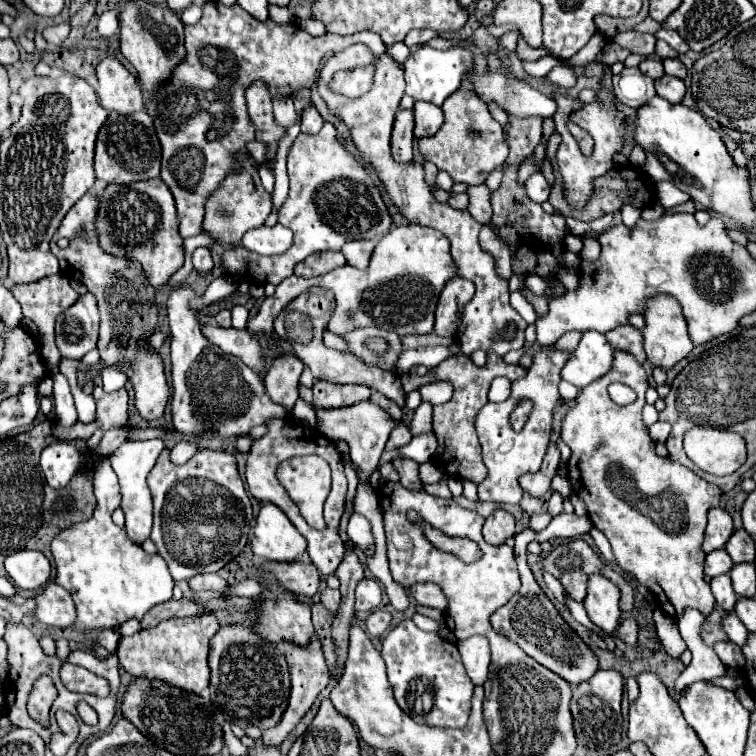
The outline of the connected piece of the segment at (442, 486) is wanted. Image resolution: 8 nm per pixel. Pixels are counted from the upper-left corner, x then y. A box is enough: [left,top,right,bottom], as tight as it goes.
[423,474,452,500]

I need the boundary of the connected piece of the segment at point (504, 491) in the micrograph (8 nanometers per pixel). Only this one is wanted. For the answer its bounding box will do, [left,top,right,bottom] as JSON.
[476,348,568,504]

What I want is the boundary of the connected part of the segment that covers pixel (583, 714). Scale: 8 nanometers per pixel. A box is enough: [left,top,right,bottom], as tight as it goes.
[572,670,624,750]

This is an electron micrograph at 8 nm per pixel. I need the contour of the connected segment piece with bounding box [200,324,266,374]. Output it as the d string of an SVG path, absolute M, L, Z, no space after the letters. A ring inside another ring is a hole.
M200 324L200 328L202 328L202 334L212 344L216 344L220 350L240 358L256 374L264 372L264 368L266 368L264 348L250 330L246 330L246 328L244 330L220 328L220 326L212 326L212 324Z

